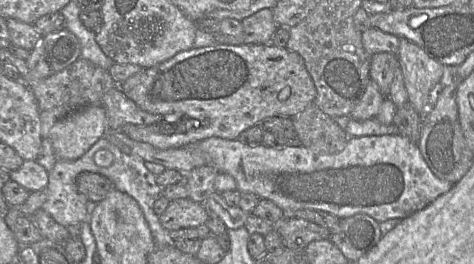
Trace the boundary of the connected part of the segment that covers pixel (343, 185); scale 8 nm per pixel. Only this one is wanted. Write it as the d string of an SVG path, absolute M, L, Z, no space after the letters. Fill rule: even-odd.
M400 134L349 137L344 149L334 154L318 153L302 145L272 148L262 143L246 145L238 139L217 137L188 146L192 146L192 152L197 152L204 158L205 165L212 166L218 173L232 176L240 193L250 193L260 199L270 200L286 214L303 209L327 212L340 219L366 214L381 223L410 216L447 193L454 185L437 177L424 160L418 144Z

